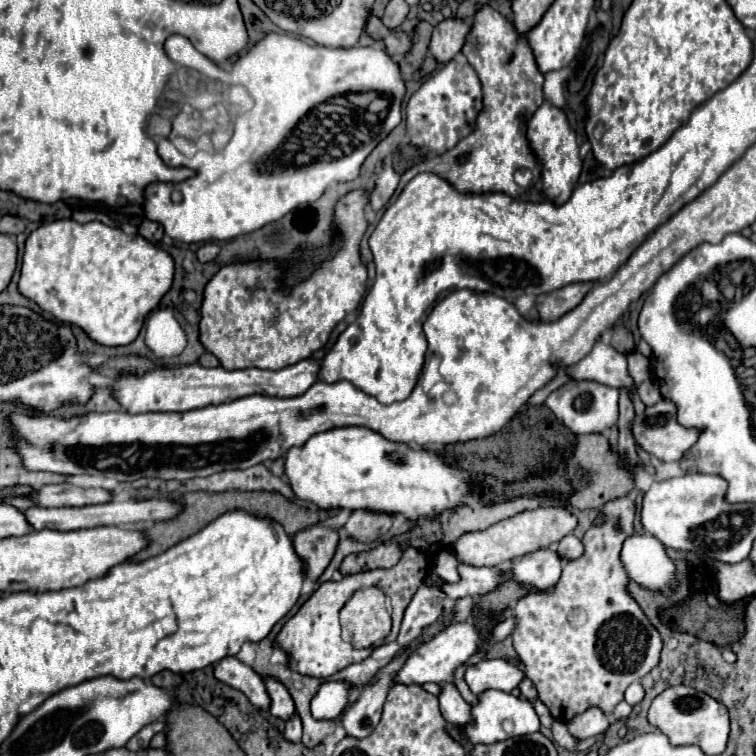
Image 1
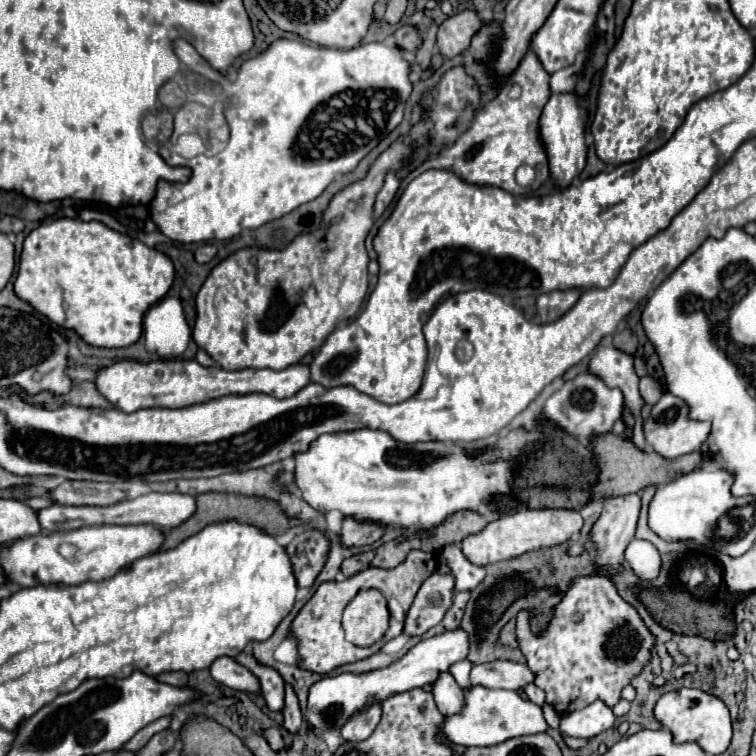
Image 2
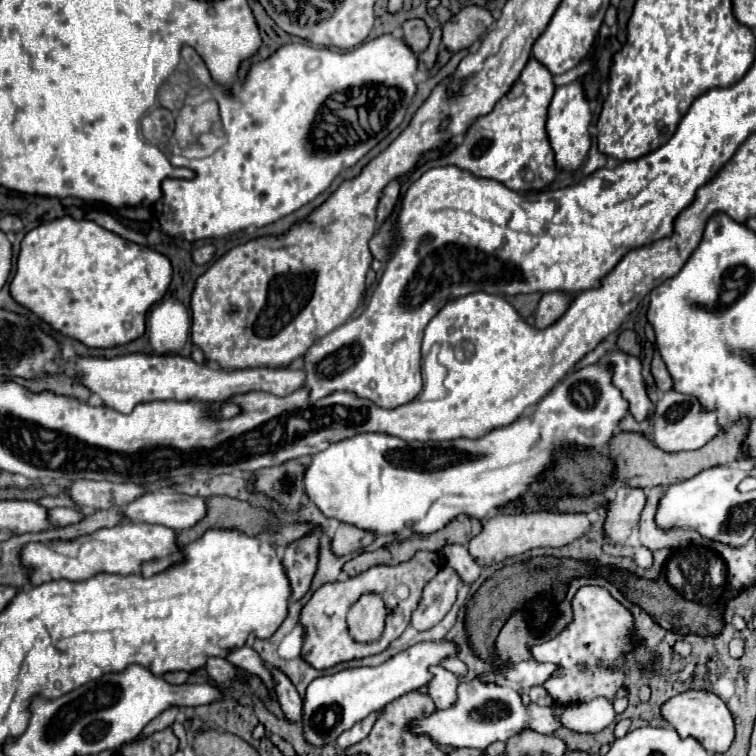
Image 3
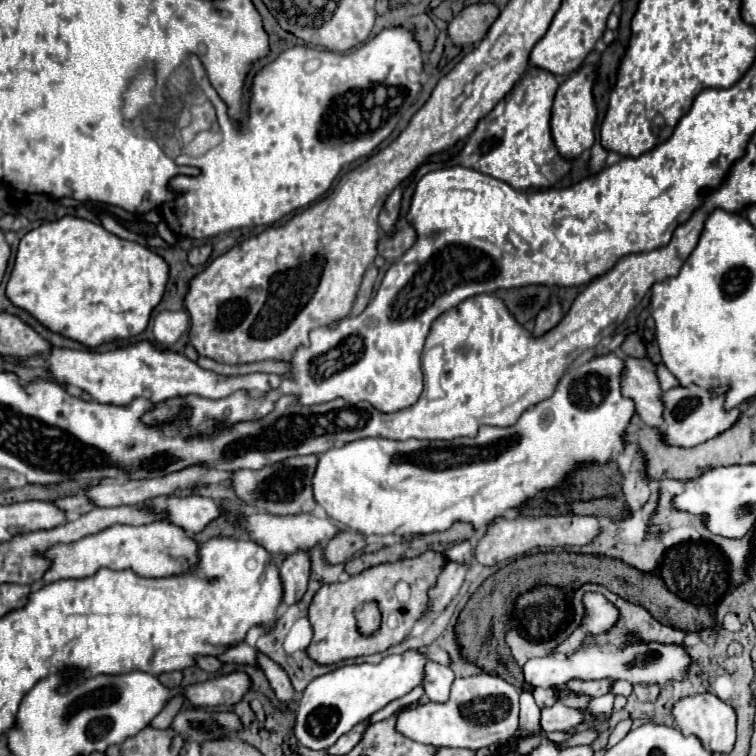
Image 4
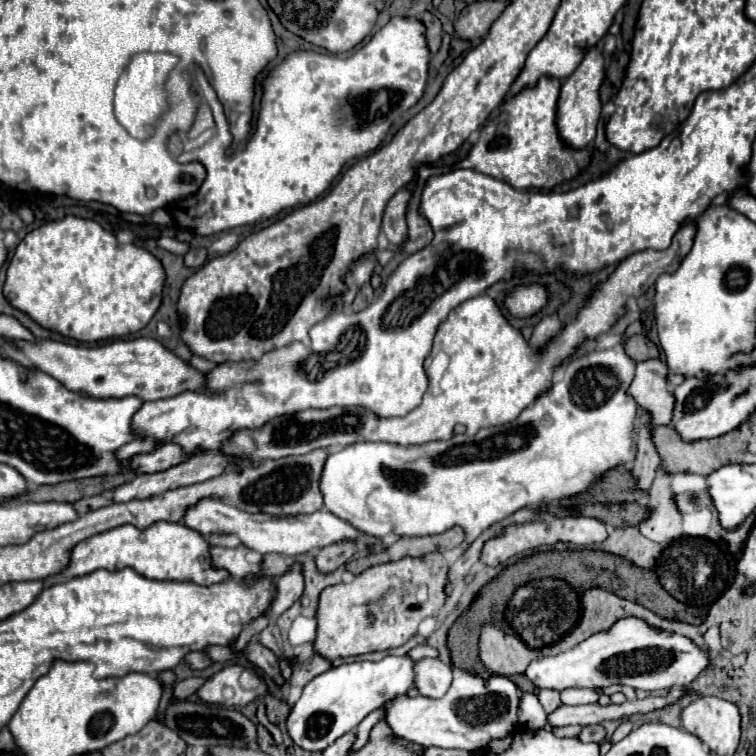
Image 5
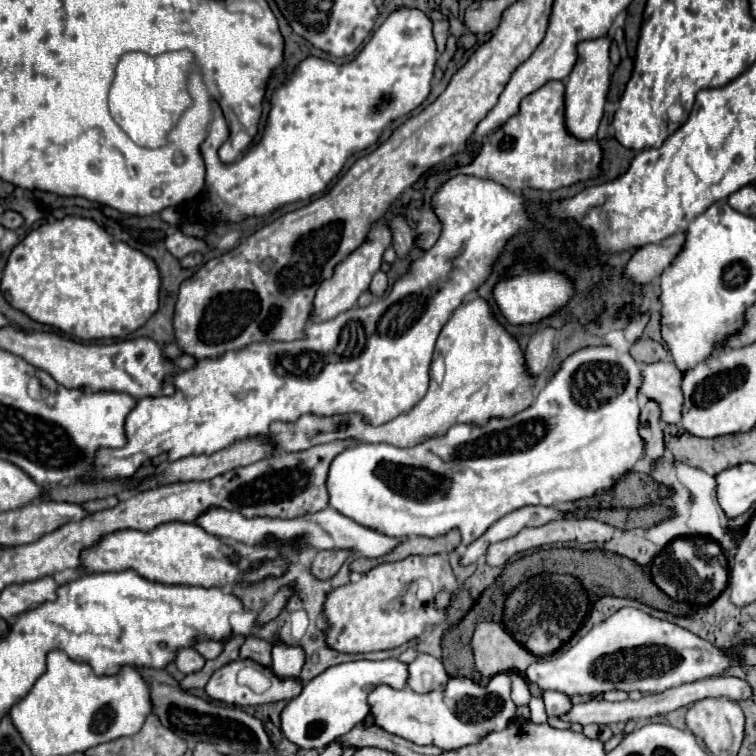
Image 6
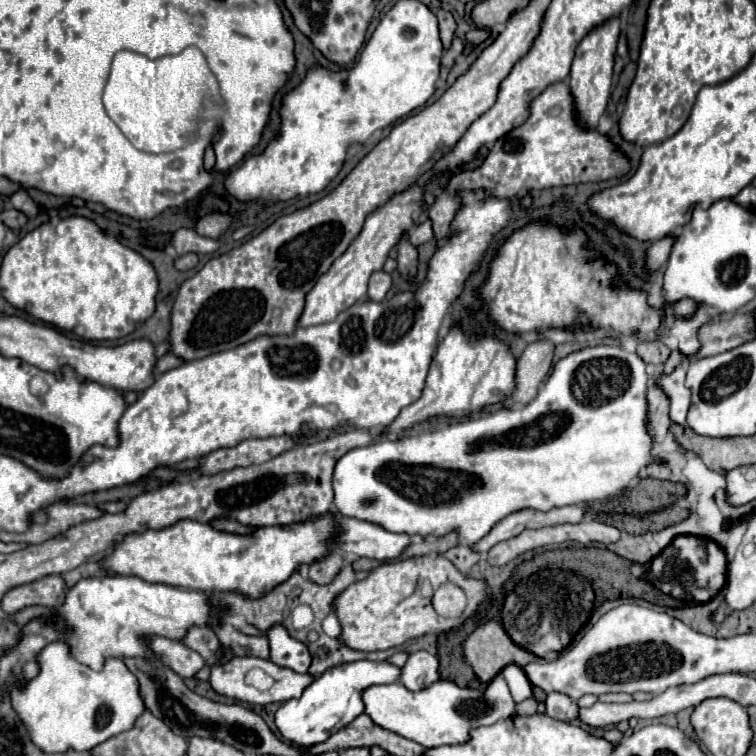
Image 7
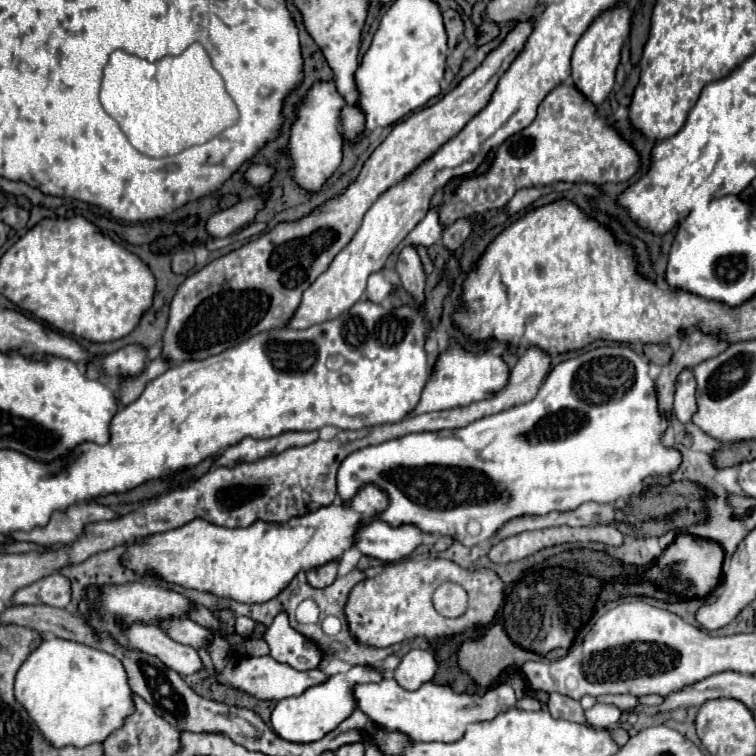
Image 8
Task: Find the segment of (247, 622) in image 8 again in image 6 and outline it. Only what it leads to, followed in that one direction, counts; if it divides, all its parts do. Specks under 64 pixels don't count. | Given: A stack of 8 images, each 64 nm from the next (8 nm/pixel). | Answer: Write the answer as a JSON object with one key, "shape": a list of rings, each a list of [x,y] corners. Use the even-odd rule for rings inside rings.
{"shape":[[[282,640],[272,644],[272,670],[278,676],[298,676],[304,668],[304,650],[300,646],[288,646]]]}

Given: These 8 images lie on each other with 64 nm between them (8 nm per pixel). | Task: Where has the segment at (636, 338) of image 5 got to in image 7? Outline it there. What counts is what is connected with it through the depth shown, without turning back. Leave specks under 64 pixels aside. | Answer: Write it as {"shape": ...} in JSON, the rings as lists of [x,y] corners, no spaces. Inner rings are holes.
{"shape":[[[644,340],[638,344],[636,352],[646,364],[664,364],[670,356],[670,348],[660,340]]]}

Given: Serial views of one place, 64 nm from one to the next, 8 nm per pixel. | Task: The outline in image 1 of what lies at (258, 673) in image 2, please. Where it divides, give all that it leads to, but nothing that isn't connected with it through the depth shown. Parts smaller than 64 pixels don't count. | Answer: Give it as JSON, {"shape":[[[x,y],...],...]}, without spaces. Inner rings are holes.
{"shape":[[[264,676],[264,684],[266,684],[268,696],[272,700],[270,714],[278,716],[282,720],[288,720],[294,714],[294,700],[292,700],[292,696],[284,688],[284,684],[280,684],[280,680],[272,680],[272,676]]]}

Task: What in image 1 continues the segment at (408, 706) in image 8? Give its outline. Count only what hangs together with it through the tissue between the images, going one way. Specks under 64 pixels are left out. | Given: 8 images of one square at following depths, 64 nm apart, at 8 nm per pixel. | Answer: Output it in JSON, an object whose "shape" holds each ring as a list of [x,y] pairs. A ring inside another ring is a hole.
{"shape":[[[484,690],[478,694],[478,702],[472,706],[472,722],[456,726],[456,732],[472,744],[494,744],[514,736],[524,736],[540,730],[540,718],[528,700],[520,700],[510,692]]]}

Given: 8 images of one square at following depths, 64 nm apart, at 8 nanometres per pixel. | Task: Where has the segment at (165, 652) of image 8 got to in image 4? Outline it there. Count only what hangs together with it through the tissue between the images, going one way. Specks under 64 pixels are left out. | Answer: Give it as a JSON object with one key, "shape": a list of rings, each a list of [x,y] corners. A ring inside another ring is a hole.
{"shape":[[[196,656],[196,666],[200,666],[206,672],[216,672],[222,666],[222,662],[216,656]]]}

